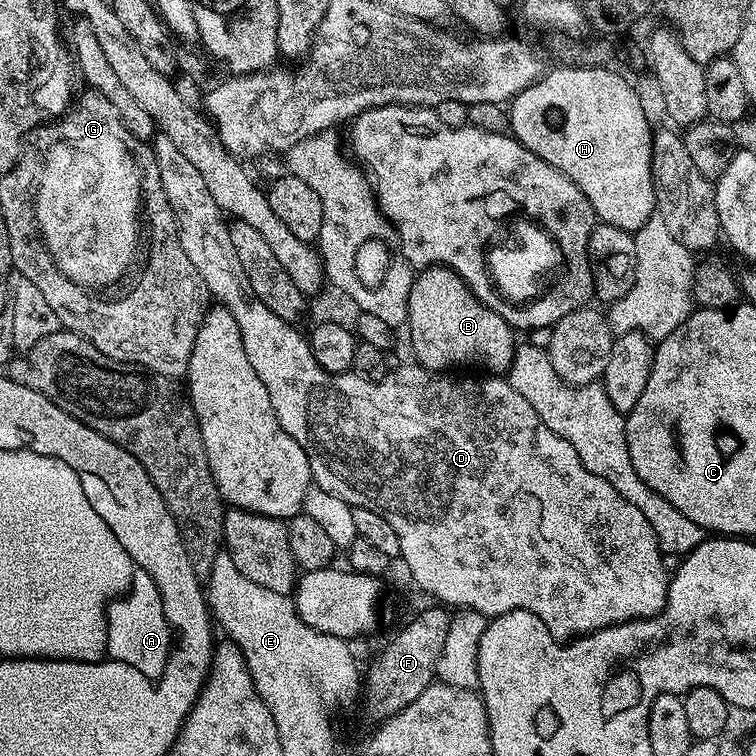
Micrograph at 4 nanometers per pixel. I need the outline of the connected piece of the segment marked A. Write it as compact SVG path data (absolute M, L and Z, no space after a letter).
M128 562L130 564L130 574L128 574L128 582L126 582L126 598L122 602L118 602L104 618L102 618L102 662L130 662L130 670L137 671L142 674L142 678L154 688L160 691L160 684L164 684L164 676L168 676L168 668L172 668L172 656L176 656L176 648L180 648L180 628L176 628L176 624L172 624L172 620L168 620L168 604L164 604L164 592L160 592L160 584L156 584L156 576L152 576L152 572L148 572L148 568L144 568L144 564L140 562Z

